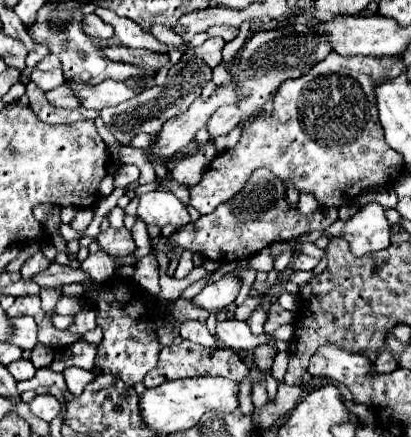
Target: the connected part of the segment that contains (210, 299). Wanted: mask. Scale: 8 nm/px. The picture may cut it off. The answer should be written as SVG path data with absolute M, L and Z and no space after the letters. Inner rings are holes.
M223 277L221 281L203 287L203 291L199 295L195 295L195 299L191 303L195 307L207 309L209 313L221 311L231 301L235 301L235 297L239 293L239 287L241 287L241 279L239 277Z

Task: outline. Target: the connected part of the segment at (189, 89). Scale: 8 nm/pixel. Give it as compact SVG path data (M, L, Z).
M181 57L171 69L169 75L165 79L165 83L161 87L149 87L143 89L141 95L137 95L131 101L125 101L121 105L115 107L107 107L101 111L101 119L105 121L105 125L109 125L109 131L113 133L113 137L121 143L121 145L131 145L133 137L137 133L149 133L149 135L157 135L165 121L183 113L193 101L195 97L201 95L205 83L211 81L211 69L207 65L203 65L201 59L191 59L191 57Z

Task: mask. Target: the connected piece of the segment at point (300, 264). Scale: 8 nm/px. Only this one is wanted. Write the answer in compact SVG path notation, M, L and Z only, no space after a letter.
M299 255L297 259L295 259L295 263L293 263L293 269L301 269L301 271L313 271L315 267L317 267L317 263L319 263L319 259L313 259L313 257L309 257L309 255Z

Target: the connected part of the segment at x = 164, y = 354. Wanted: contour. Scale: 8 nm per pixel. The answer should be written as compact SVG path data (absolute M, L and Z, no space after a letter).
M181 341L169 347L163 347L159 353L159 361L155 365L153 371L147 373L147 387L157 387L165 381L171 379L183 379L183 377L205 377L205 375L219 375L219 377L227 377L233 381L241 381L249 375L249 367L245 365L245 361L231 349L227 347L219 347L219 349L211 349L211 347L203 347L203 345L195 345L191 341Z

